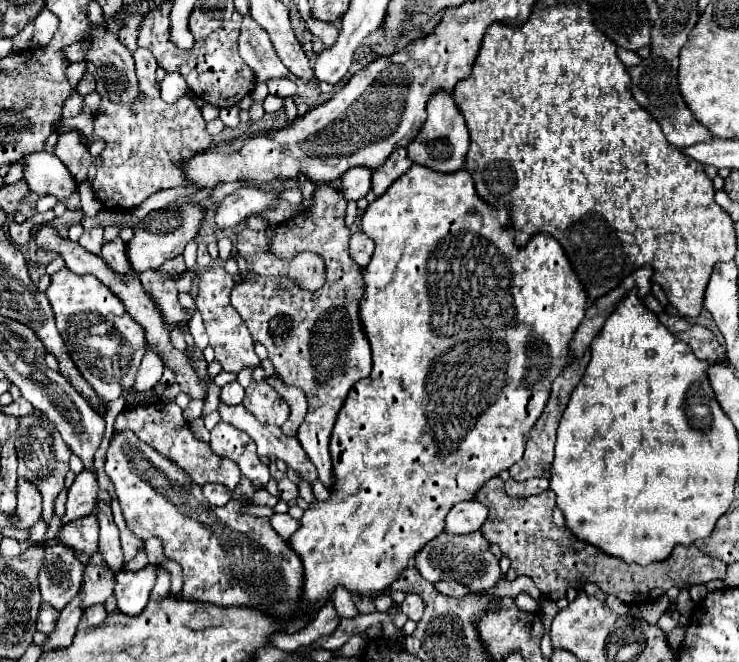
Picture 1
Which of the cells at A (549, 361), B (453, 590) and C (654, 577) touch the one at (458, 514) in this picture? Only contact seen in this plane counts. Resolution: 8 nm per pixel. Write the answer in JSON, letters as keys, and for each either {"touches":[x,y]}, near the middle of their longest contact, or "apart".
{"A":{"touches":[451,508]},"B":"apart","C":{"touches":[485,508]}}

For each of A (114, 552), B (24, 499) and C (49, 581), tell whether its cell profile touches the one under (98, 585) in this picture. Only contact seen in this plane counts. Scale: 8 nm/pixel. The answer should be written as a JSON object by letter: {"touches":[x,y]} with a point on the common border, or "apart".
{"A":{"touches":[104,564]},"B":"apart","C":{"touches":[81,580]}}

